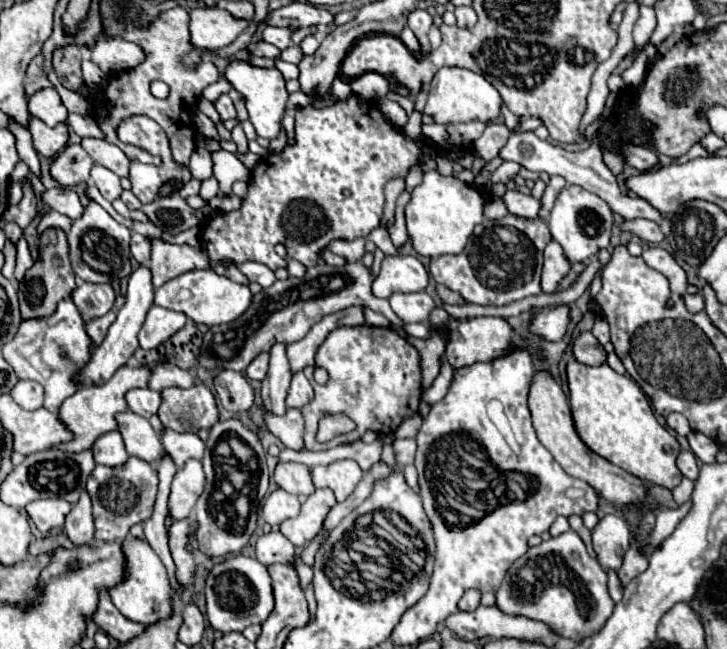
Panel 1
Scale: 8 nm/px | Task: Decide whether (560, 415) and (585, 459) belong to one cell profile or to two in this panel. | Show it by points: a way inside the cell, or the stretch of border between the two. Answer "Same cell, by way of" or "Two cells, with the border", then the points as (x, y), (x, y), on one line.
Same cell, by way of (561, 440)

